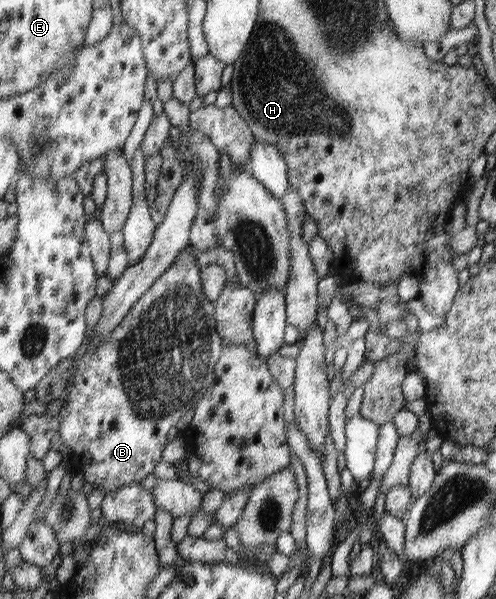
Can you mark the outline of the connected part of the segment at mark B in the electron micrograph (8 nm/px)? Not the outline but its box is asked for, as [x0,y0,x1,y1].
[20,244,226,492]

